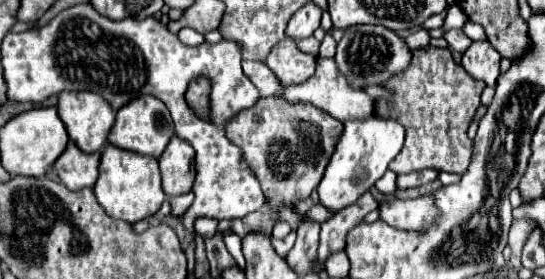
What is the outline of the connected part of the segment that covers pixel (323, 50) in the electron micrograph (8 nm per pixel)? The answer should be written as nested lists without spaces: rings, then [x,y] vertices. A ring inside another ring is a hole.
[[[327,31],[320,45],[318,57],[333,57],[335,55],[337,43],[330,35],[330,31]]]

